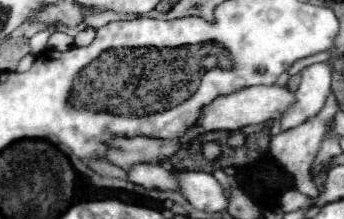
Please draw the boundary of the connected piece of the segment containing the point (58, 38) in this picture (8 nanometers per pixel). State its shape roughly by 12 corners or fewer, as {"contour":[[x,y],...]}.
{"contour":[[52,33],[48,49],[66,51],[74,39],[66,33]]}

